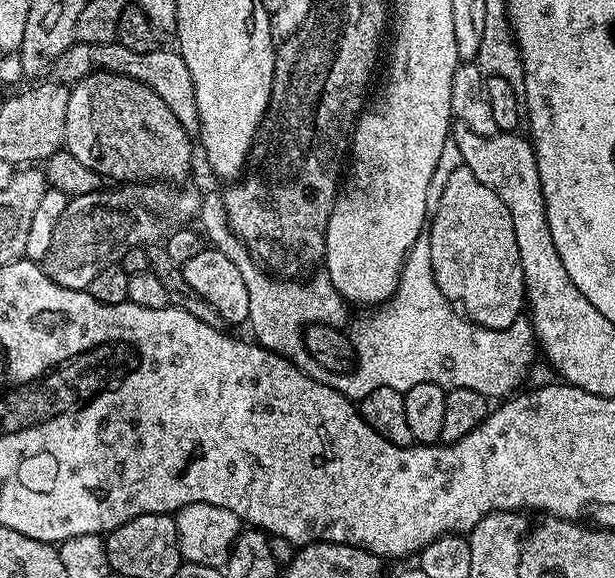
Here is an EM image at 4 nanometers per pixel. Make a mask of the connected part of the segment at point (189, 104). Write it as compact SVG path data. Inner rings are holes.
M75 42L70 45L68 50L64 50L64 54L60 54L60 58L54 63L52 76L57 83L73 86L77 80L83 80L85 76L90 75L95 70L127 76L144 86L148 86L148 90L152 90L152 94L157 94L164 101L164 106L168 106L173 110L176 114L176 122L180 122L180 126L184 126L186 132L197 133L196 90L192 86L192 74L188 74L188 66L184 66L184 58L179 56L177 51L161 52L161 50L155 50L153 52L137 52L136 50L128 50L128 46L117 42L113 44L79 44Z

